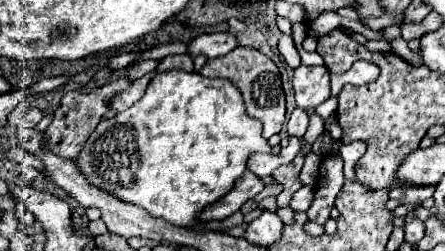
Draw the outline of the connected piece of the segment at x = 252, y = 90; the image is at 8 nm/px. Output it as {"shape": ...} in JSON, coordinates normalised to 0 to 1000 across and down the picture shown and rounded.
{"shape":[[[537,183],[506,223],[488,223],[488,231],[465,239],[465,255],[447,287],[456,303],[515,311],[542,359],[551,422],[555,422],[555,454],[591,486],[591,542],[596,550],[609,550],[613,534],[631,526],[631,510],[640,494],[640,375],[631,351],[627,279],[600,223],[591,223],[587,207],[578,207],[569,191]]]}

